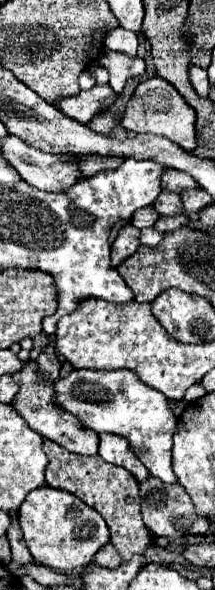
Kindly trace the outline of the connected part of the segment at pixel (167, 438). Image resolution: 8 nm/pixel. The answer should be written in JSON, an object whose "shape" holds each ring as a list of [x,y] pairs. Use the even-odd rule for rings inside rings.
{"shape":[[[71,371],[55,383],[57,403],[73,413],[85,427],[97,433],[121,435],[135,449],[135,455],[147,471],[165,483],[175,483],[177,477],[171,467],[173,435],[177,431],[177,417],[171,411],[171,401],[139,381],[131,371]]]}

